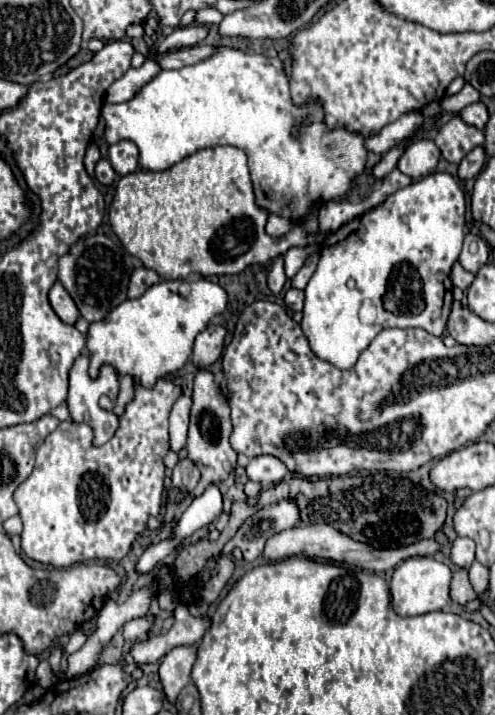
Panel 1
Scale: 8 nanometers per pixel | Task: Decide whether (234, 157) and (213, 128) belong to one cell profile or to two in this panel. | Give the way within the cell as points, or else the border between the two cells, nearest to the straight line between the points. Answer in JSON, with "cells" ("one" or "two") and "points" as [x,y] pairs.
{"cells":"two","points":[[196,152],[205,148],[214,148],[215,146],[222,145],[241,148],[241,150],[246,152],[248,158],[251,180]]}

